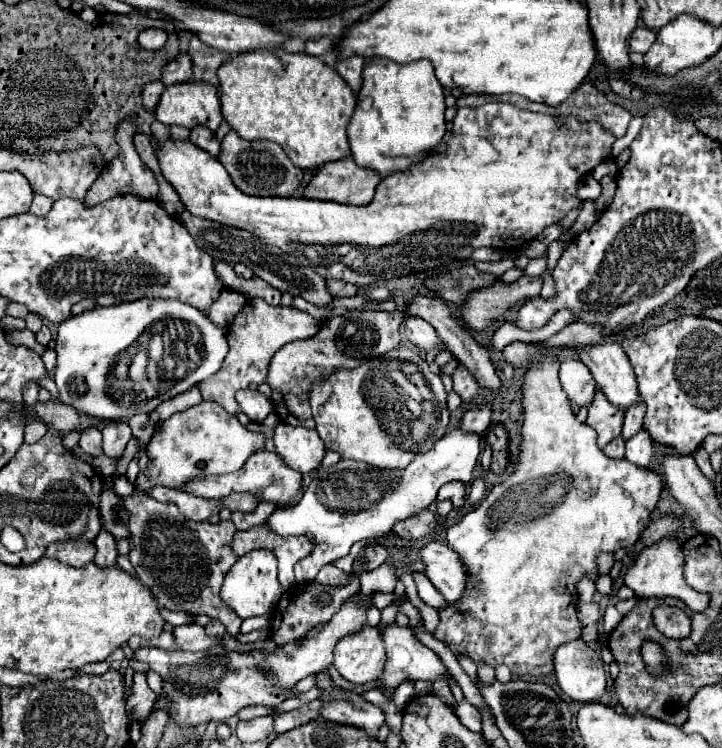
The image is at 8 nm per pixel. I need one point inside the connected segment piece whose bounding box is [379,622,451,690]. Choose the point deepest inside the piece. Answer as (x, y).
(407, 659)

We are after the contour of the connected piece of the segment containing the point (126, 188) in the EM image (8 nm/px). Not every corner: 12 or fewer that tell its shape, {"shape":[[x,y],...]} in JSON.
{"shape":[[135,120],[119,122],[119,154],[87,192],[97,206],[119,194],[153,200],[155,174],[133,146]]}

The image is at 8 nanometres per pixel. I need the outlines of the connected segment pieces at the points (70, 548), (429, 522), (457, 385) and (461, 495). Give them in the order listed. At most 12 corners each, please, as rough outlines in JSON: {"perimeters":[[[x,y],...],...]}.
{"perimeters":[[[87,540],[53,542],[45,556],[81,568],[93,560]],[[427,508],[419,516],[395,524],[403,540],[419,540],[435,528],[435,516]],[[463,366],[453,372],[453,390],[463,402],[479,396],[479,382]],[[455,482],[439,489],[437,500],[451,500],[463,510],[467,488]]]}

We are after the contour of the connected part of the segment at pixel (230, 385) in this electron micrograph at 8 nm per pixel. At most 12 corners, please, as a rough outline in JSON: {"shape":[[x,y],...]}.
{"shape":[[249,300],[227,328],[229,354],[199,384],[237,414],[235,392],[265,382],[273,354],[321,320]]}

